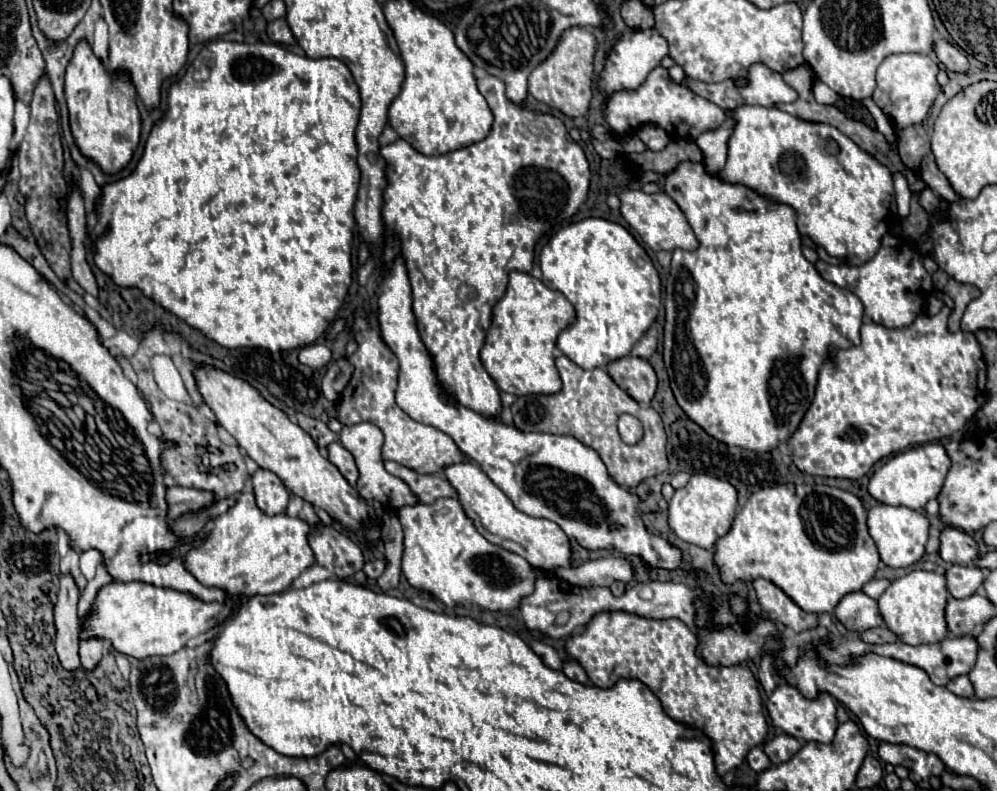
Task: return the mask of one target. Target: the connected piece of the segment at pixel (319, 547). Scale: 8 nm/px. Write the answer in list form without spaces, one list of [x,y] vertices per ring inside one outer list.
[[[330,525],[314,527],[314,533],[308,535],[308,543],[314,551],[316,563],[338,579],[352,577],[364,567],[362,549]]]

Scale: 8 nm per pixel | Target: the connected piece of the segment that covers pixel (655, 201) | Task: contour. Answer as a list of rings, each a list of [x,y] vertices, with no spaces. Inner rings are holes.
[[[626,189],[620,193],[620,201],[622,201],[622,207],[620,207],[622,217],[652,251],[674,251],[674,249],[694,251],[694,249],[698,249],[700,243],[698,243],[692,227],[688,225],[680,207],[666,193],[648,195],[640,189]]]

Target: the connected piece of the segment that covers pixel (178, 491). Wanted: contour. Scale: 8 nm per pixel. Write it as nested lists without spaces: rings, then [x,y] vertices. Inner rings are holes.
[[[168,487],[166,489],[166,503],[168,503],[168,517],[174,519],[186,511],[198,511],[214,503],[214,495],[208,491],[188,489],[188,487]]]

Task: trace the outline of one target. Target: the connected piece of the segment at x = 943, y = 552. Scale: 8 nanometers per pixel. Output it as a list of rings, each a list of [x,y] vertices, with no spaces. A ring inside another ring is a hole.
[[[946,527],[940,535],[940,557],[950,563],[968,565],[980,557],[980,549],[968,533],[954,527]]]

